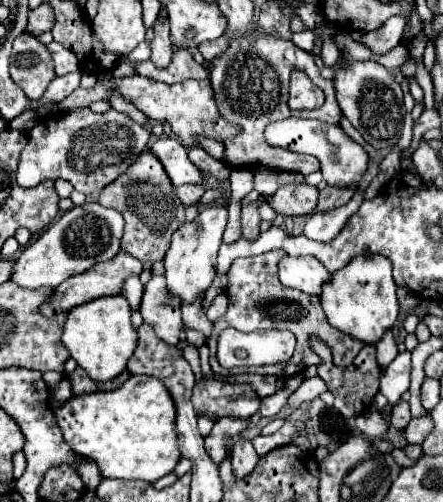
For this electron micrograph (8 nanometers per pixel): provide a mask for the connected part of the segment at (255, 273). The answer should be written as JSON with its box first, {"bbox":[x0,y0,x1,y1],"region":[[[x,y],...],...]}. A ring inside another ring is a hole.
{"bbox":[212,250,366,378],"region":[[[272,250],[272,252],[266,252],[266,254],[260,254],[260,256],[252,256],[252,258],[238,258],[232,262],[230,270],[228,270],[228,288],[226,288],[226,294],[230,296],[230,304],[228,304],[228,312],[222,320],[214,322],[214,330],[212,330],[212,336],[216,340],[216,336],[232,326],[236,330],[246,330],[246,332],[252,332],[252,330],[268,330],[268,328],[286,328],[290,332],[296,334],[296,350],[292,354],[290,360],[282,362],[282,364],[266,364],[266,366],[238,366],[238,368],[232,368],[228,370],[228,374],[242,374],[242,372],[248,372],[248,374],[274,374],[274,376],[280,376],[280,378],[290,378],[294,374],[298,374],[300,370],[304,370],[306,366],[310,364],[320,364],[320,358],[318,354],[312,350],[310,346],[310,340],[312,336],[318,336],[330,350],[332,350],[332,360],[334,364],[338,366],[346,366],[350,364],[356,354],[360,352],[362,346],[366,346],[362,340],[354,340],[350,334],[346,332],[340,332],[338,328],[334,328],[322,306],[320,306],[320,298],[314,296],[314,294],[304,294],[296,288],[288,288],[288,286],[282,286],[280,280],[278,280],[278,260],[282,258],[282,250]]]}

